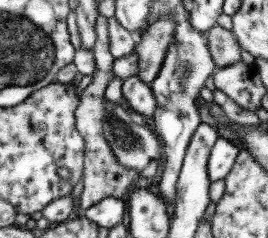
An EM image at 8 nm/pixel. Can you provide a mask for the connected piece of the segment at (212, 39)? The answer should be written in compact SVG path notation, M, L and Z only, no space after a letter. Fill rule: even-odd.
M215 24L207 30L205 35L207 35L207 47L211 59L217 68L225 67L240 60L240 47L231 31Z

